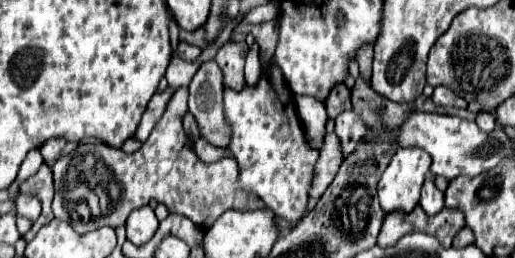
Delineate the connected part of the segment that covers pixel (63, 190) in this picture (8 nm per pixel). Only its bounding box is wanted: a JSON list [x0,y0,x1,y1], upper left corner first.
[52,87,264,233]

